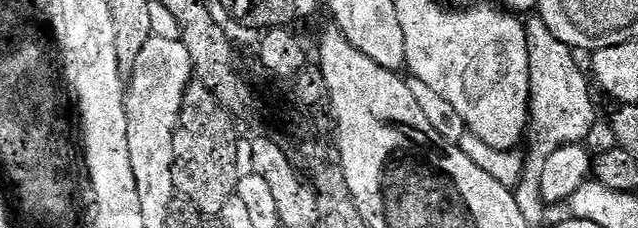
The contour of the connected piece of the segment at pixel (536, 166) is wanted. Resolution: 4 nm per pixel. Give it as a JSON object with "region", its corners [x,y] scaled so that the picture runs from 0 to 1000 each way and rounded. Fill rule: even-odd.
{"region":[[[831,70],[823,101],[824,202],[831,250],[832,509],[828,518],[828,579],[821,667],[818,785],[806,829],[810,908],[824,930],[829,890],[845,864],[845,781],[854,741],[854,711],[867,662],[886,636],[918,623],[936,496],[926,425],[925,351],[904,276],[900,219],[879,189],[867,136],[854,114],[851,75]]]}

